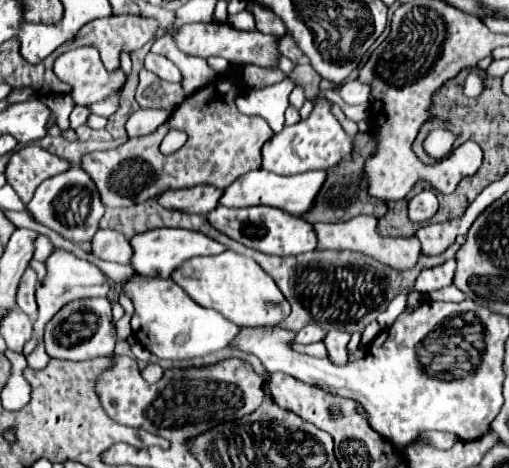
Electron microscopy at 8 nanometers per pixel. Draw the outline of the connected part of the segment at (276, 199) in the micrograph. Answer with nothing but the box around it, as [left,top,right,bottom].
[219,169,325,215]

